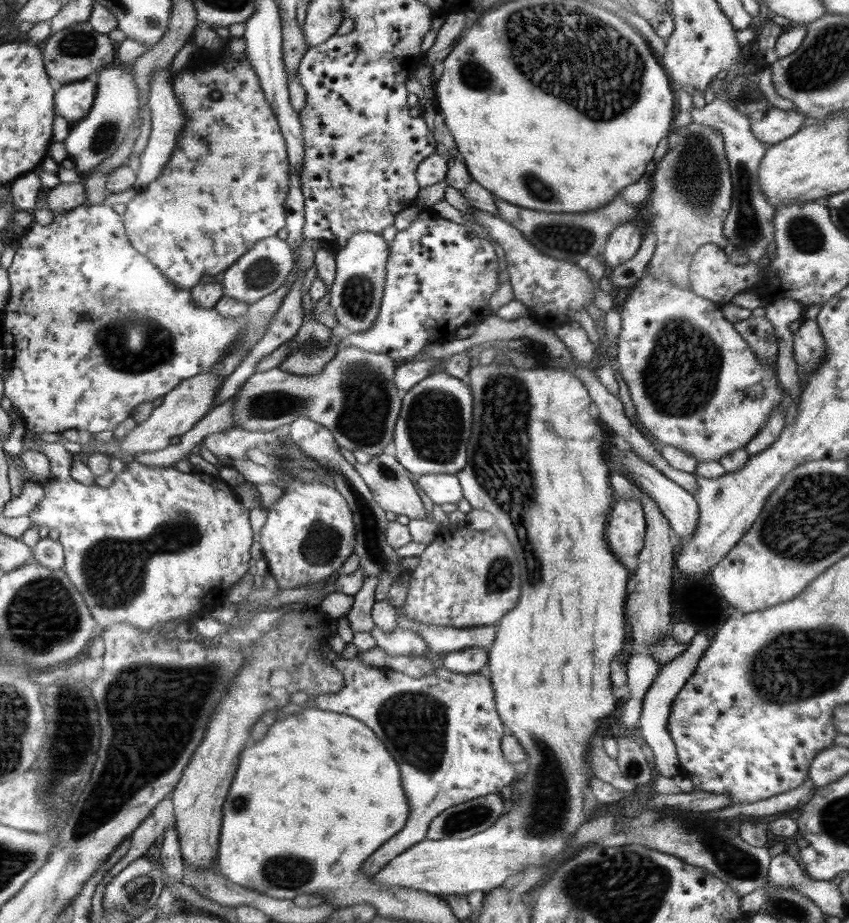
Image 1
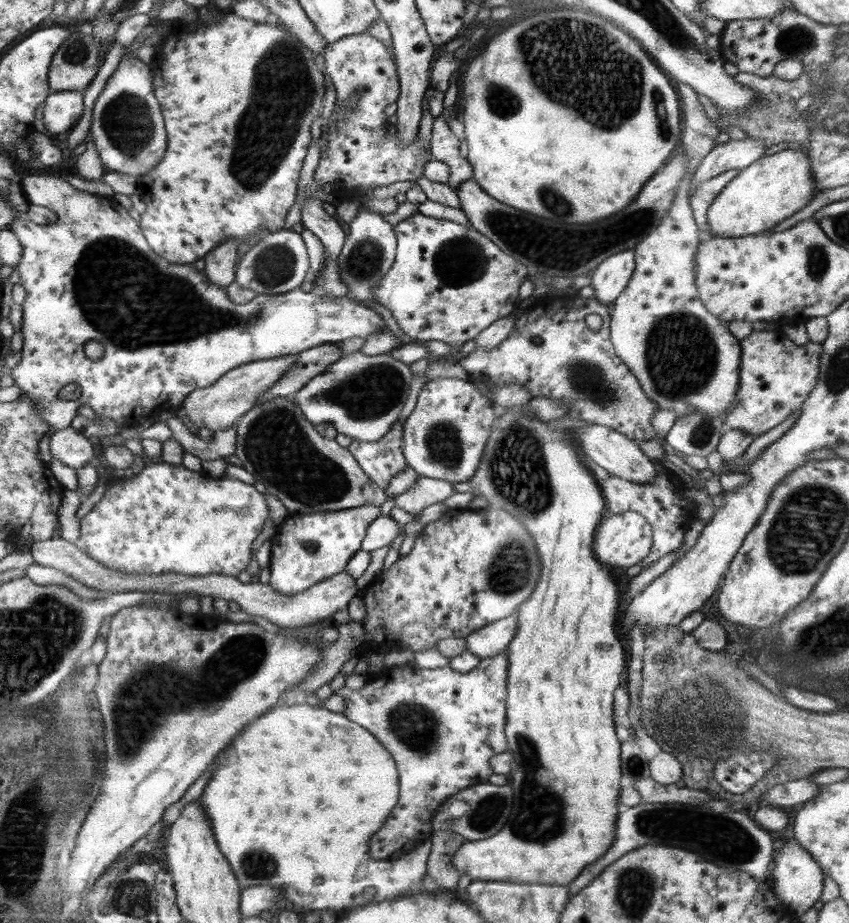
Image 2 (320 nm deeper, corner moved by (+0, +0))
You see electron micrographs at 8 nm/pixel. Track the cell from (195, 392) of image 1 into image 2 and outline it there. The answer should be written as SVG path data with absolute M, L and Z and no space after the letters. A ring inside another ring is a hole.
M286 355L237 366L226 372L213 385L198 388L186 395L179 411L184 414L184 420L188 420L198 429L207 428L216 434L222 431L232 431L239 418L256 406L258 399L267 392L276 380L282 378L283 373L293 366L295 360L297 360L296 355Z

